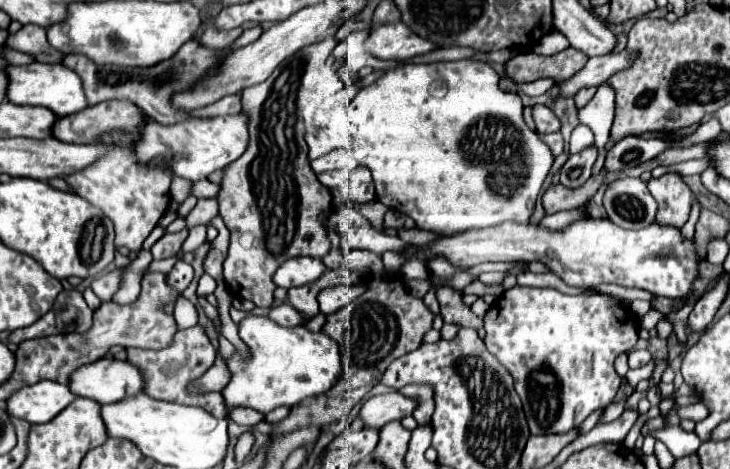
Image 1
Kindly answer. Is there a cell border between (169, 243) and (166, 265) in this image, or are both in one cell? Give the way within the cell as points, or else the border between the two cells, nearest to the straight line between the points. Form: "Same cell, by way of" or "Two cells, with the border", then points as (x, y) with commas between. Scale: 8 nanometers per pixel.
Two cells, with the border (153, 260), (163, 260), (180, 254)

